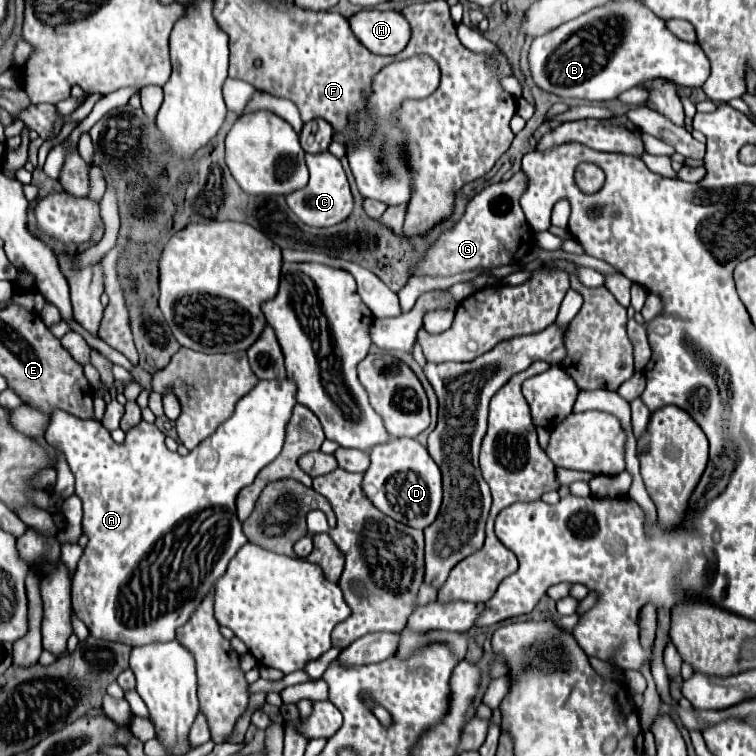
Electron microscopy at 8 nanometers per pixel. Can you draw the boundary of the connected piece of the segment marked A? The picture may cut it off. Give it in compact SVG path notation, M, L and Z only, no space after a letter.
M261 380L237 402L233 416L187 456L169 452L165 434L155 424L141 422L127 432L123 444L115 444L110 432L99 422L75 418L59 408L51 412L45 440L65 452L71 472L75 474L75 494L83 500L83 532L89 544L77 564L71 602L91 636L119 640L127 646L175 638L177 628L191 618L225 574L229 560L247 542L235 512L235 498L241 488L255 480L263 466L279 456L285 426L295 404L295 384L291 384L291 380Z

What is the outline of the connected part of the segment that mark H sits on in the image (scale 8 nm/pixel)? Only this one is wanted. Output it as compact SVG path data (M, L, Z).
M363 8L349 18L349 24L373 54L399 54L411 40L411 24L395 10Z

